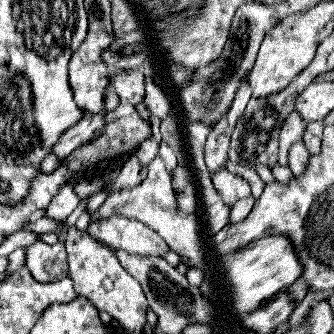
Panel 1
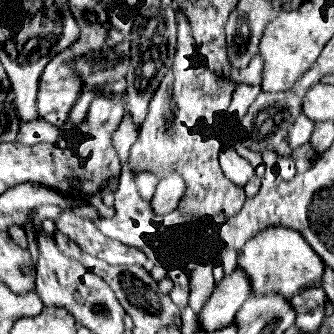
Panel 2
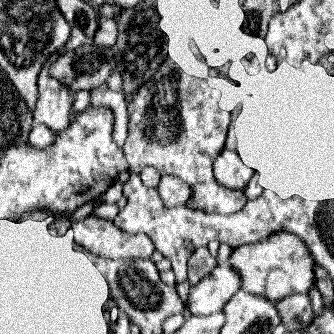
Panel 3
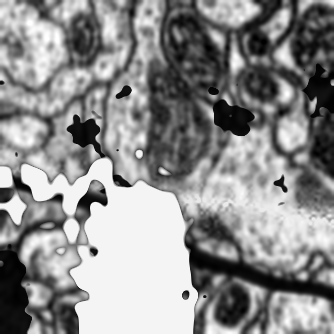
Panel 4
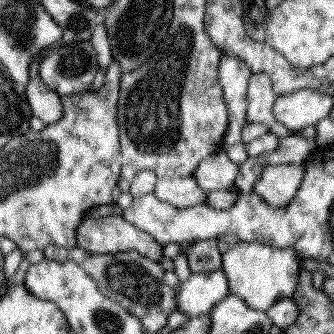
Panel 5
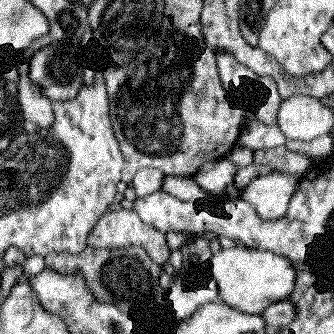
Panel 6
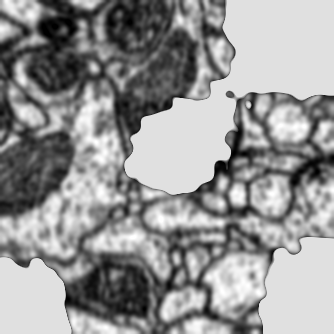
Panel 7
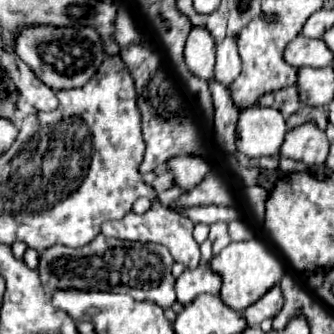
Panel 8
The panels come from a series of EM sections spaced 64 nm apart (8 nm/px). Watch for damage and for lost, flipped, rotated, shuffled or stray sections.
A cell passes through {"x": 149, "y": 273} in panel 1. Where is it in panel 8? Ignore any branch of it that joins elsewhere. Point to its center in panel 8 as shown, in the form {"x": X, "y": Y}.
{"x": 144, "y": 270}

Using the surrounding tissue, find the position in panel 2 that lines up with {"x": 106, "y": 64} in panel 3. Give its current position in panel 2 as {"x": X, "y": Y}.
{"x": 114, "y": 66}

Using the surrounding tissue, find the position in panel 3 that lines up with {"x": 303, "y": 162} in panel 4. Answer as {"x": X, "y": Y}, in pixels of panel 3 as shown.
{"x": 33, "y": 136}

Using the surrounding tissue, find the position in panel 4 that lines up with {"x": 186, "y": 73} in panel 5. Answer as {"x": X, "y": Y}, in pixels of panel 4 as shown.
{"x": 147, "y": 92}

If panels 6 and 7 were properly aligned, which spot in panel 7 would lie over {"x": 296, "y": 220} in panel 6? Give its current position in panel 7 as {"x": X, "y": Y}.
{"x": 299, "y": 212}

